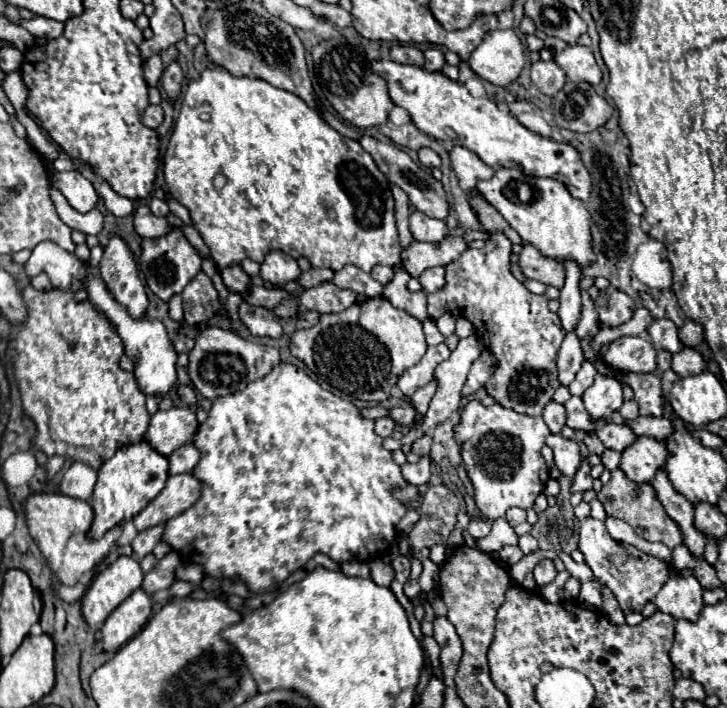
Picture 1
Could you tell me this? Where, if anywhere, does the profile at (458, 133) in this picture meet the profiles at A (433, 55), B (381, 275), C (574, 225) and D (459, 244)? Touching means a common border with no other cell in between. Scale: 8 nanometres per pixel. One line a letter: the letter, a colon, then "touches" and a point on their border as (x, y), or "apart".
A: touches (431, 71)
B: apart
C: touches (543, 176)
D: apart

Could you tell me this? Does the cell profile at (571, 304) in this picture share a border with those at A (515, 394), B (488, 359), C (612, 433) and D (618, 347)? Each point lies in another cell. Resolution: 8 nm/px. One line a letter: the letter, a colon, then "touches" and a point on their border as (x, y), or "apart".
A: touches (561, 323)
B: apart
C: apart
D: apart

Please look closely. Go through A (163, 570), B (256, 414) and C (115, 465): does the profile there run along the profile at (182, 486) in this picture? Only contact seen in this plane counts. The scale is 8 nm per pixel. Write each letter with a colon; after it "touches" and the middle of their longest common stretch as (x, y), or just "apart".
A: apart
B: touches (193, 503)
C: touches (152, 499)

